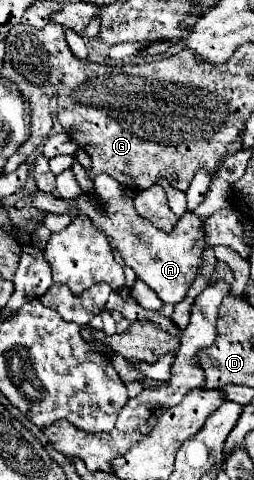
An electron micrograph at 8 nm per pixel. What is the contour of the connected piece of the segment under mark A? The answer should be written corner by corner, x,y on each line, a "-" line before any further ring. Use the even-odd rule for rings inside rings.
101,174
95,178
93,192
83,192
75,200
55,198
53,194
39,190
35,192
33,204
41,212
67,214
69,210
79,210
79,214
89,216
95,228
99,228
99,232
107,236
109,244
121,254
123,262
131,266
137,278
141,278
149,288
153,288
165,304
177,304
179,300
183,300
183,296
187,294
187,288
191,286
191,280
195,280
203,264
203,252
207,248
205,220
201,220
193,212
185,212
177,220
171,232
157,230
149,220
143,220
143,216
135,212
133,198
127,196
125,188
119,186
117,180
111,180
111,176
107,174

